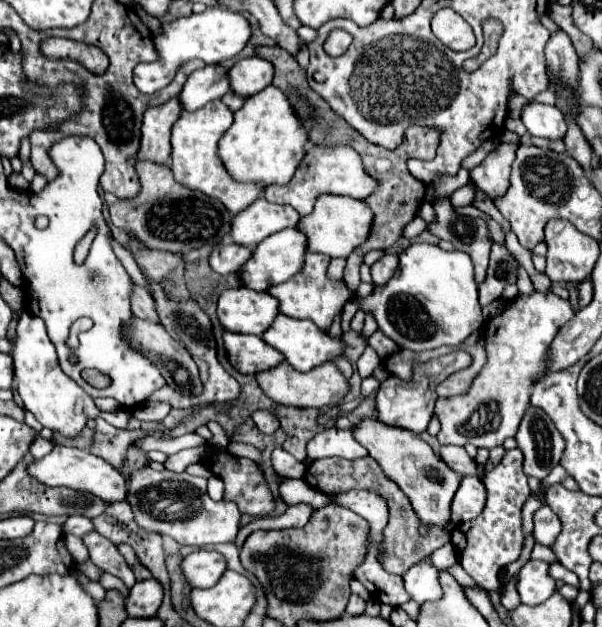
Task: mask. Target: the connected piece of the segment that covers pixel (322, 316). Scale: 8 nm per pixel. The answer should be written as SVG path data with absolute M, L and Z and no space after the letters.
M309 252L307 260L305 260L305 268L303 268L303 272L299 272L299 276L293 276L291 280L287 280L275 288L269 288L271 296L275 296L281 302L283 314L287 314L291 318L309 318L319 328L329 330L333 316L345 306L349 292L347 292L347 286L343 282L335 282L335 280L327 278L327 274L325 274L327 266L329 266L327 256Z

